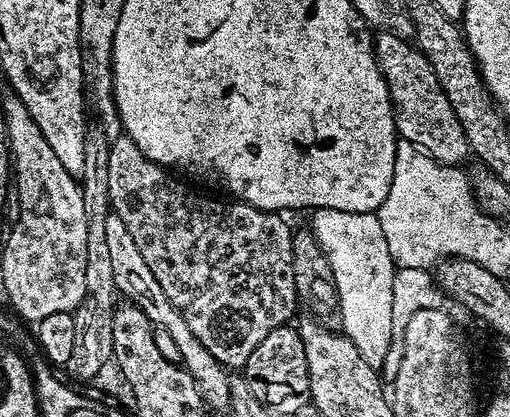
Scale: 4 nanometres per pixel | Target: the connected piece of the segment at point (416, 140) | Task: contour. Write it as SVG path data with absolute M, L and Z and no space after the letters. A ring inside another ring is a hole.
M412 45L409 59L393 63L381 78L385 81L389 103L395 112L396 132L402 138L441 164L459 165L463 158L468 158L465 129L461 129L461 121L457 121L457 113L453 113L453 105L449 105L449 97L445 97L441 81L437 81L437 73L433 73L433 65L422 51L413 53Z

